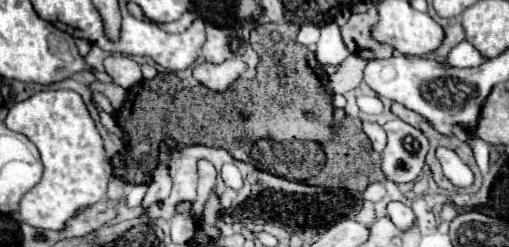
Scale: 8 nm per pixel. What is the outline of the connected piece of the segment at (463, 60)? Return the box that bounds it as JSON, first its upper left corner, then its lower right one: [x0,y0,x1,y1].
[445,41,485,69]

